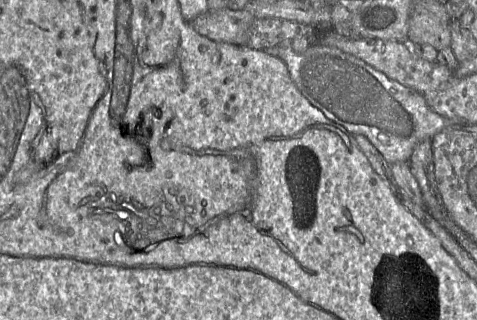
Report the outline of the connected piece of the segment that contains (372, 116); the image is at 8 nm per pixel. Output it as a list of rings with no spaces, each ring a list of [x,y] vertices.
[[[280,44],[264,50],[285,62],[293,82],[314,107],[350,134],[365,136],[389,165],[397,162],[409,163],[414,148],[420,142],[432,140],[445,127],[455,123],[435,113],[419,92],[388,78],[361,59],[335,47],[314,44],[304,53],[296,53],[291,44]]]

